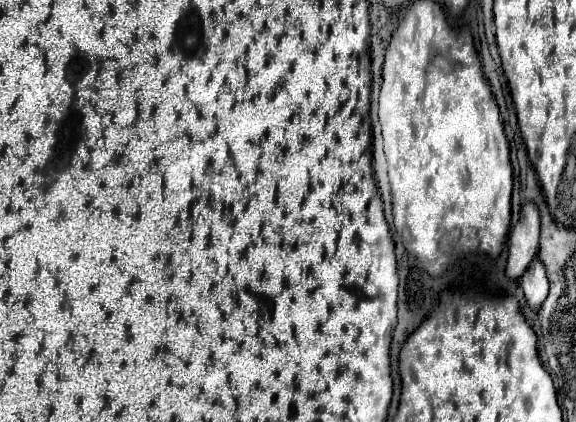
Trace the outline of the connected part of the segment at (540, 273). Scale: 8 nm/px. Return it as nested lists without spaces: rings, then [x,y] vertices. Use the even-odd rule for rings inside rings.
[[[538,257],[530,263],[526,273],[522,275],[520,285],[524,289],[526,303],[528,303],[530,309],[538,309],[546,301],[546,295],[548,295],[548,277],[546,277],[546,269],[538,261]]]

